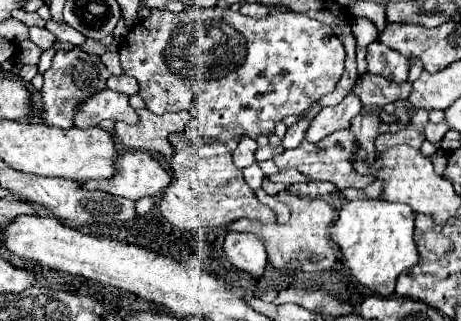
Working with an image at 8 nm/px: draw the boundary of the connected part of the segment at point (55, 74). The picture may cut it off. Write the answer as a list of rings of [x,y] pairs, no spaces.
[[[79,47],[73,51],[57,51],[53,57],[53,65],[49,71],[43,73],[43,89],[41,89],[41,113],[39,117],[55,127],[69,129],[73,127],[73,113],[77,105],[91,97],[93,93],[105,89],[105,81],[109,77],[109,71],[105,65],[101,65],[99,57],[83,53]]]

